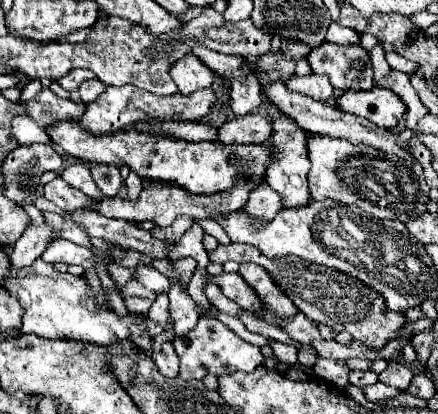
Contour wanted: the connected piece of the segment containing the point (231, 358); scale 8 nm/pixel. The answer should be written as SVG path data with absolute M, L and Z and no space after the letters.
M200 316L196 328L192 328L188 334L176 338L172 343L176 354L179 357L179 377L183 380L202 380L206 374L226 374L226 372L252 372L264 362L262 350L258 346L252 346L238 338L228 326L224 326L216 318Z

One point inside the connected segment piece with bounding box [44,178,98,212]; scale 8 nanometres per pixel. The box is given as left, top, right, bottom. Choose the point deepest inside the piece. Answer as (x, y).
(69, 199)

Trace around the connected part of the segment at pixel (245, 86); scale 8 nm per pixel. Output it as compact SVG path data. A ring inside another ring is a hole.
M242 64L242 72L246 74L246 80L244 82L234 80L232 88L230 88L230 106L236 116L250 114L262 104L258 80L252 76L252 72L246 64Z

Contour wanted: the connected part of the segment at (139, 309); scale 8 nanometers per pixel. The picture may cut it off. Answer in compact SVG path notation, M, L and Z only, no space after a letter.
M122 296L126 308L132 312L132 314L146 314L150 310L150 300L146 298L140 298L140 296L130 296L130 298L125 298Z

